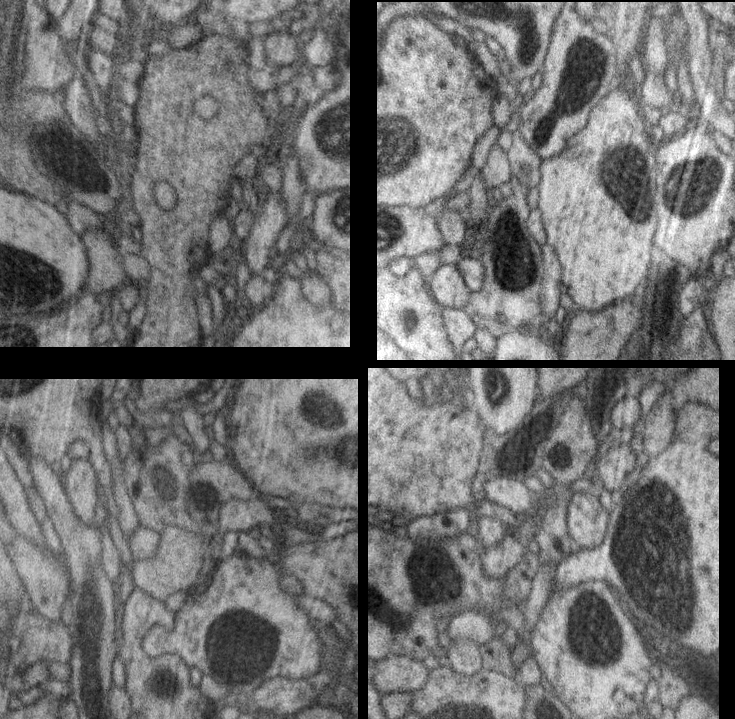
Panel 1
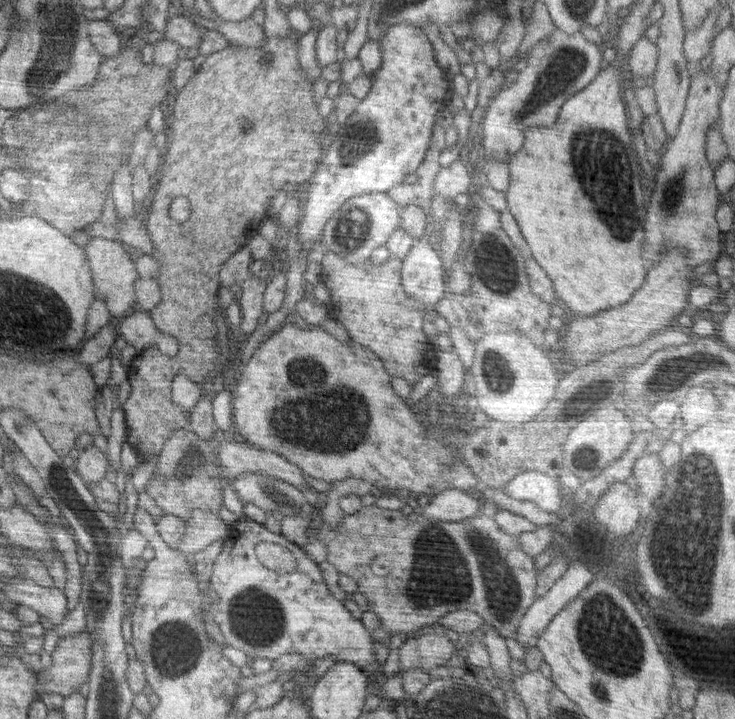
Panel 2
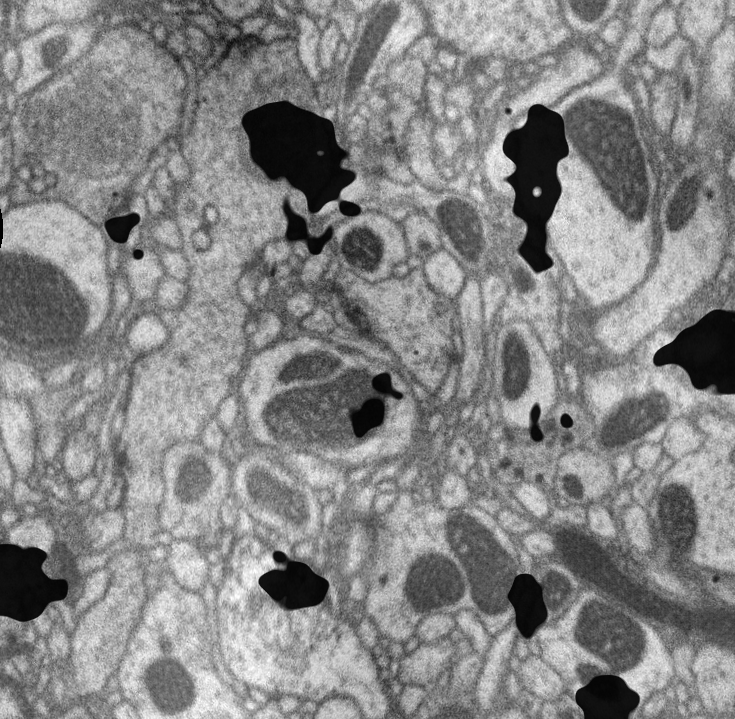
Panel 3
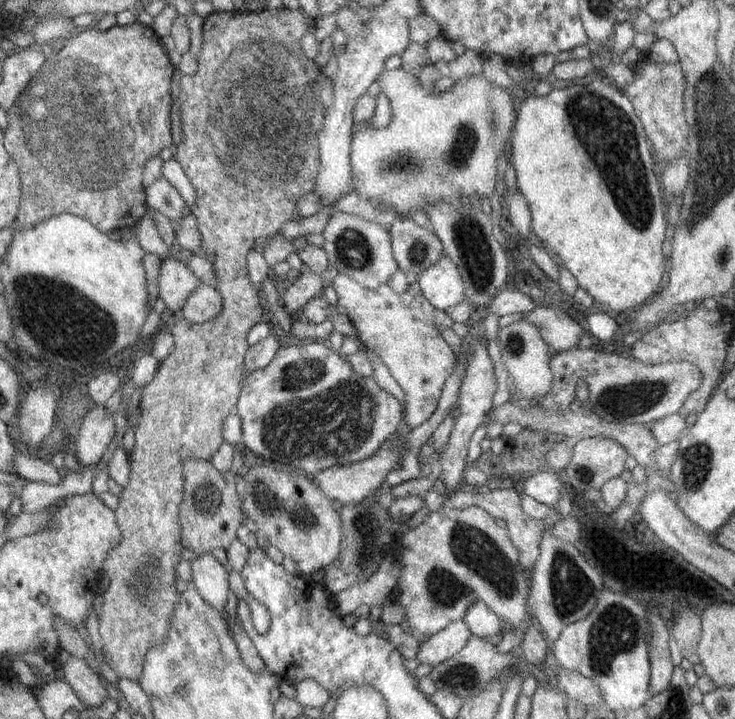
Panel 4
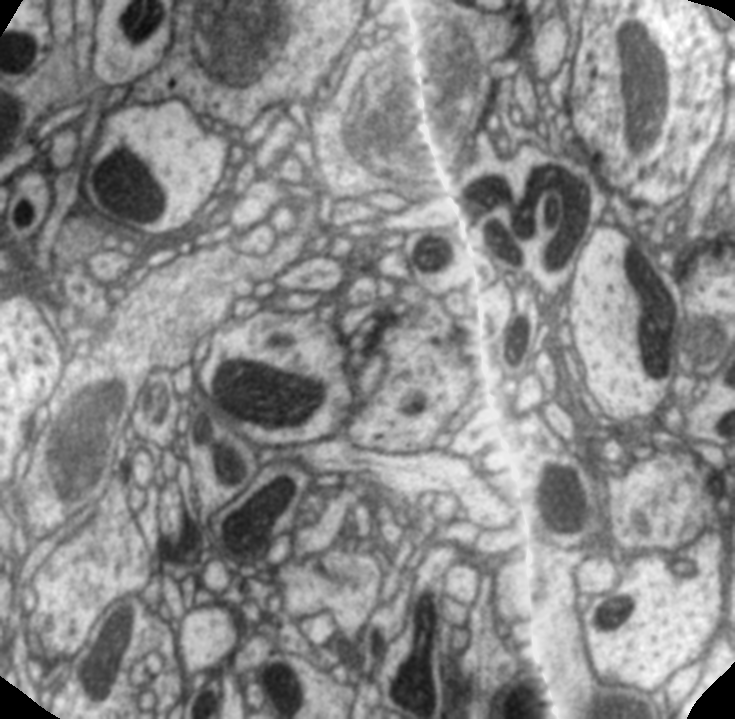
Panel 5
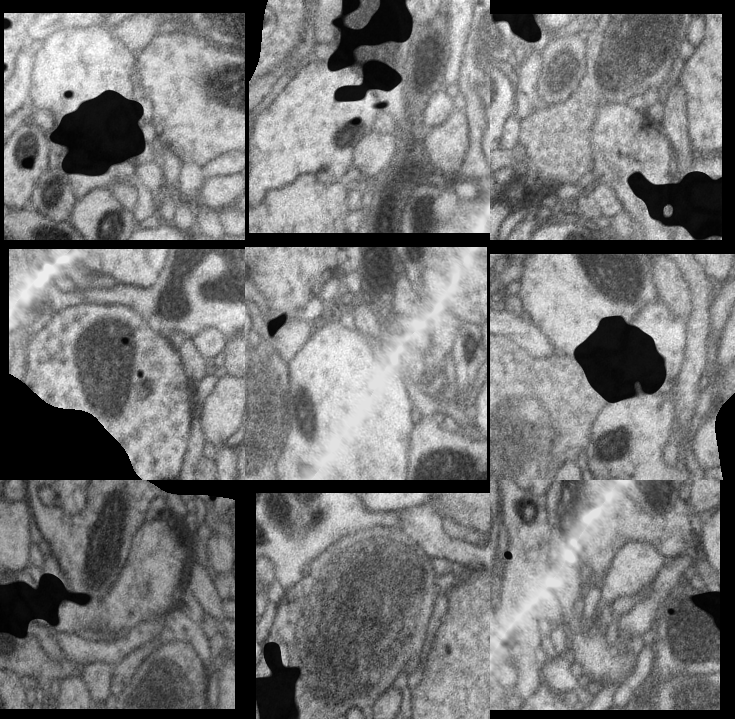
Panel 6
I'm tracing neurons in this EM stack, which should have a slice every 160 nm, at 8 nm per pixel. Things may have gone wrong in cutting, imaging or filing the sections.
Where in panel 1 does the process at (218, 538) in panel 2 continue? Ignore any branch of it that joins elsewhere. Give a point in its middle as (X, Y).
(180, 557)

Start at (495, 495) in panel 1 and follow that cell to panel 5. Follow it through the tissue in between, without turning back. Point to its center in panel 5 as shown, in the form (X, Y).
(462, 582)

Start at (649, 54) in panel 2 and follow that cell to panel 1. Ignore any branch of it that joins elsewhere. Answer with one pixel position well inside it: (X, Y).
(653, 92)

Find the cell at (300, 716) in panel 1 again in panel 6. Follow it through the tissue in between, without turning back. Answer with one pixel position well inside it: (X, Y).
(0, 537)

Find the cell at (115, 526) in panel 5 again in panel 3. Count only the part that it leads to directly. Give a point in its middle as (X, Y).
(181, 701)

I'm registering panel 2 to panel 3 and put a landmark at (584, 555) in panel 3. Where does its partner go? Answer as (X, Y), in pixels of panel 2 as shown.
(599, 547)

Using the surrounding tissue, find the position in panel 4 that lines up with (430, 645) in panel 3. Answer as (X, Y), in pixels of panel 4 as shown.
(455, 649)

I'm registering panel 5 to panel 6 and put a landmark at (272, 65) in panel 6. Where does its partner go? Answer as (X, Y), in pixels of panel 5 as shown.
(700, 685)

